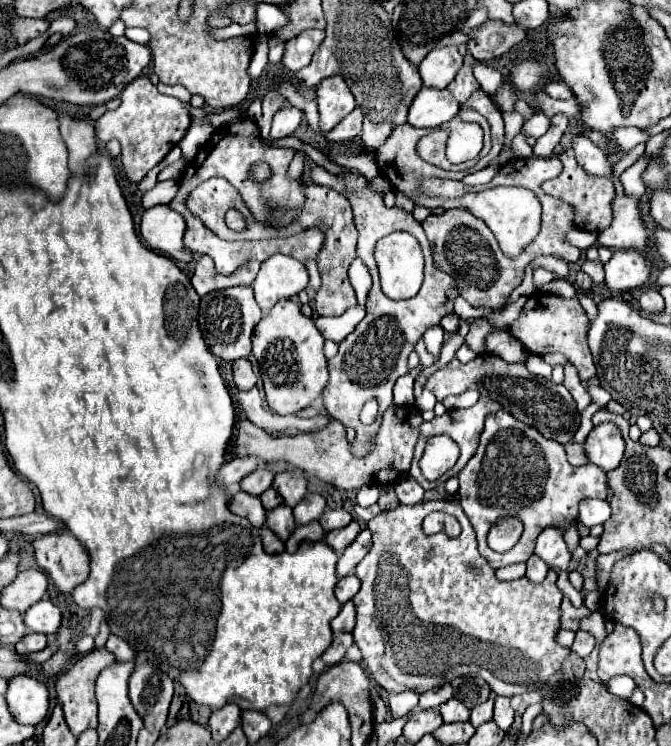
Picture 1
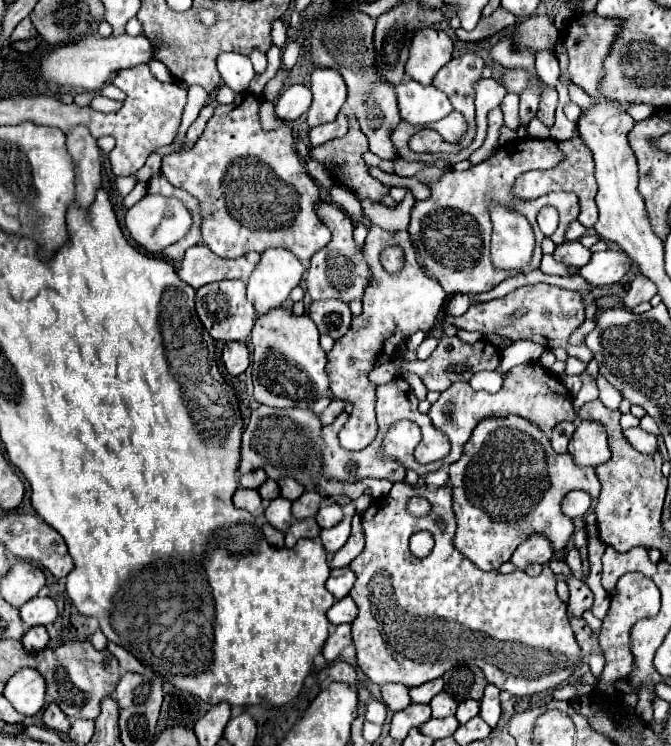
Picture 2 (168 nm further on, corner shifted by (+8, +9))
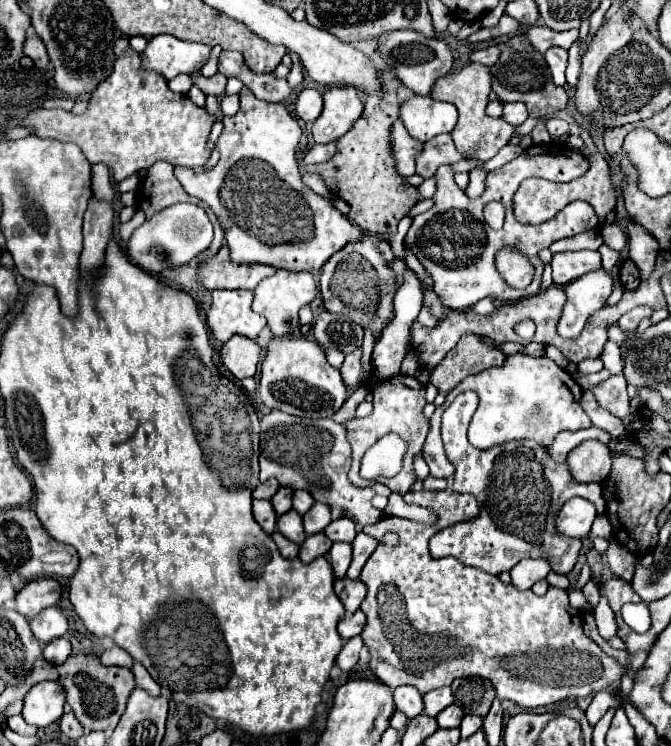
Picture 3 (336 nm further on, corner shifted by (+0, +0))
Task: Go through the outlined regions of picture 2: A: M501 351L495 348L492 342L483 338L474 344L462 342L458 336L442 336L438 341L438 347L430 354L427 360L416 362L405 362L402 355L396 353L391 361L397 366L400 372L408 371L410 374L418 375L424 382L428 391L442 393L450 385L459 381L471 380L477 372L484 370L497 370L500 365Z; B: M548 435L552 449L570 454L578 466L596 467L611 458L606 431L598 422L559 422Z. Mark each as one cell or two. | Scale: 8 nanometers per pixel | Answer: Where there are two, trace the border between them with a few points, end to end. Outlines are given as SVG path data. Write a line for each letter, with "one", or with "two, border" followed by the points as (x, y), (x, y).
A: one
B: two, border (578, 422), (567, 443), (567, 453)

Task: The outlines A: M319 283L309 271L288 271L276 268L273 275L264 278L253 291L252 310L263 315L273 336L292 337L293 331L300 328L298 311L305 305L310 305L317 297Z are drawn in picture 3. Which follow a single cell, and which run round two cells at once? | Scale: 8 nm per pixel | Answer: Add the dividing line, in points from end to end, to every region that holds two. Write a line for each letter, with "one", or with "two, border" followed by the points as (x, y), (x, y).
A: one

